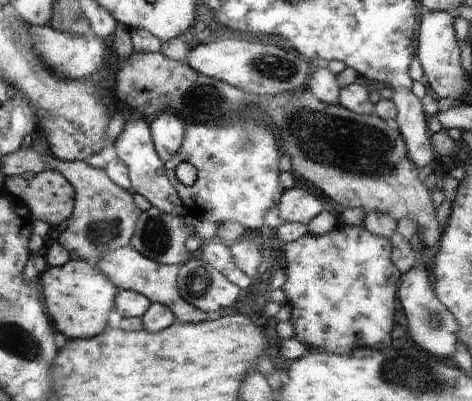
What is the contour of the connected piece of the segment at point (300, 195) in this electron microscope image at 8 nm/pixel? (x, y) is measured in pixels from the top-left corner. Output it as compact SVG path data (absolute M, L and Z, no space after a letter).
M302 188L287 189L277 204L282 223L302 223L307 225L323 211L320 199Z

